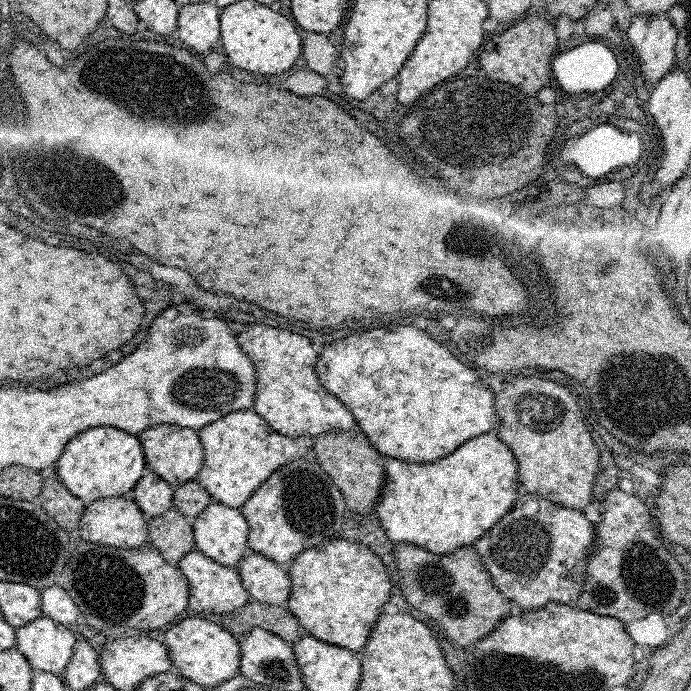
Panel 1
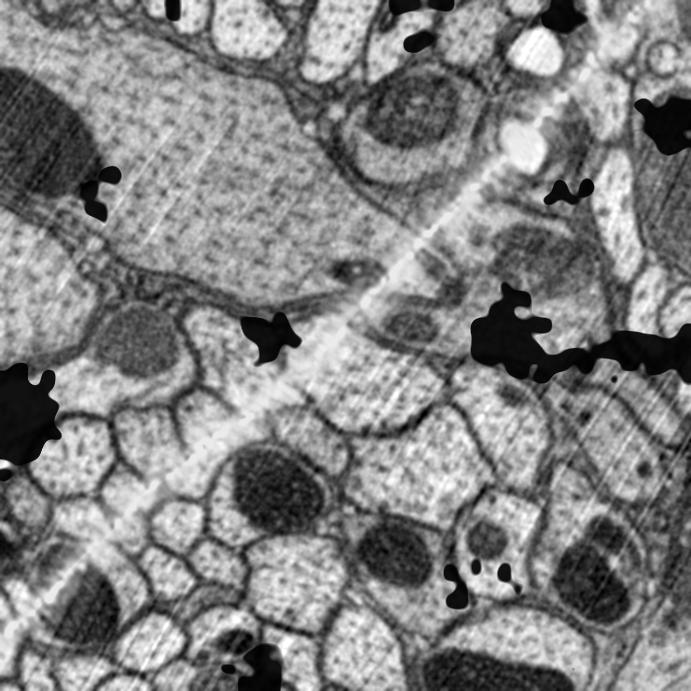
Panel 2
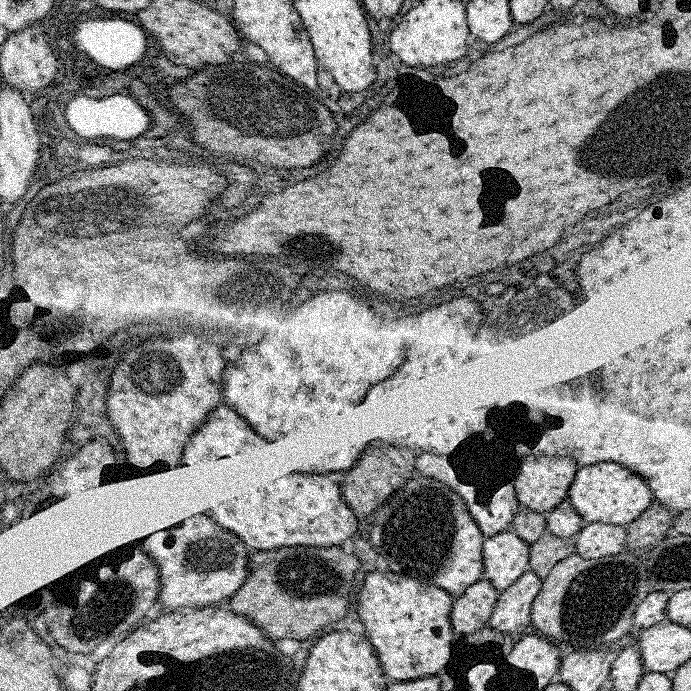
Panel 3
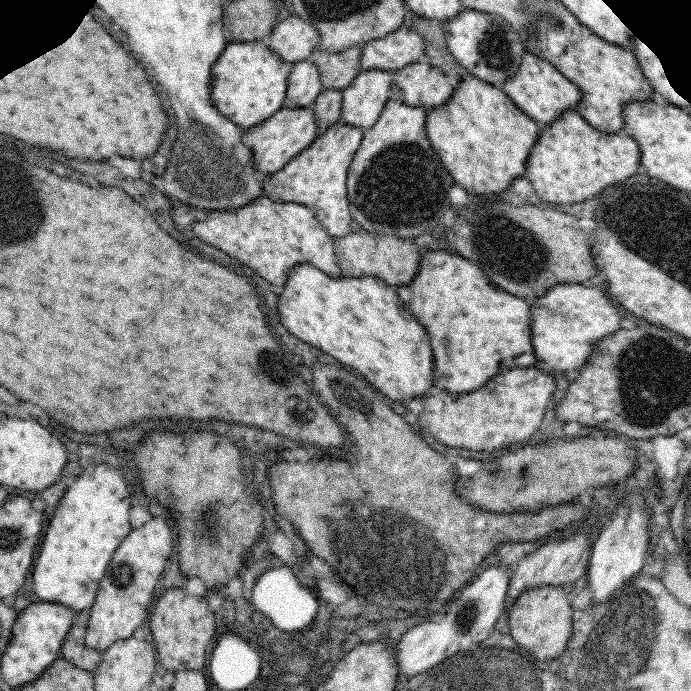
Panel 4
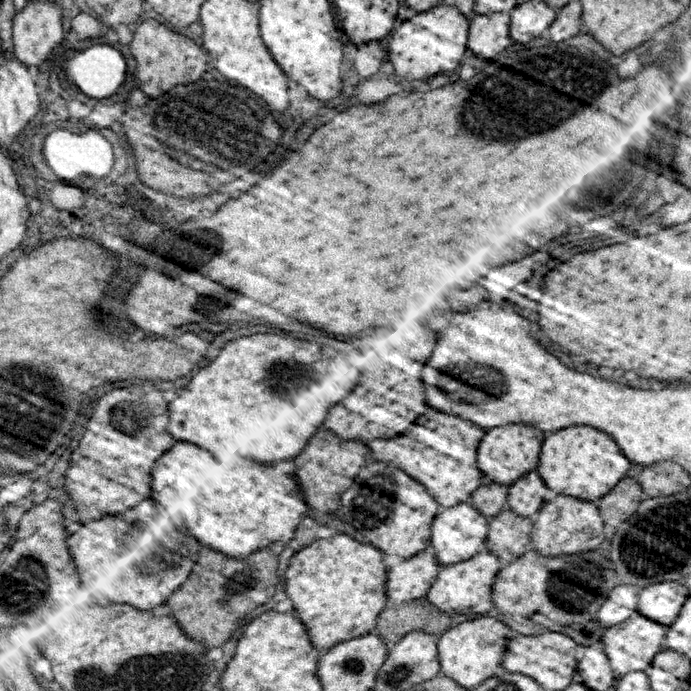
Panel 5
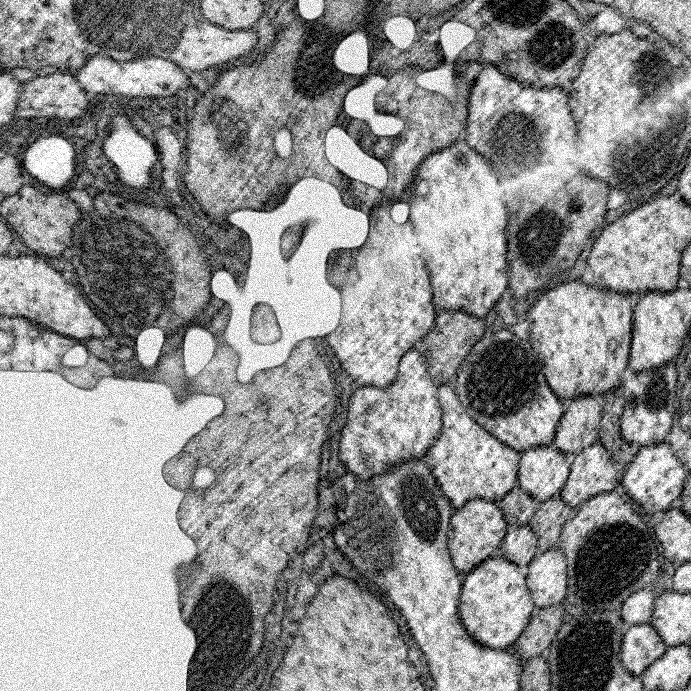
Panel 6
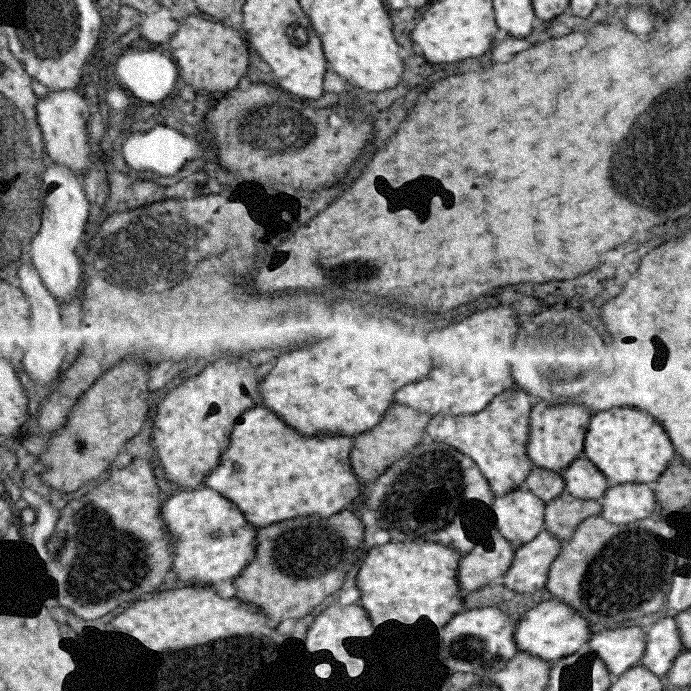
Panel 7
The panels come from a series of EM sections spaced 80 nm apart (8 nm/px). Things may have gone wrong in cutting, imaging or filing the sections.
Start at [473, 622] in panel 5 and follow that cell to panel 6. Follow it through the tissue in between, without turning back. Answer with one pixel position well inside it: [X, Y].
[654, 480]

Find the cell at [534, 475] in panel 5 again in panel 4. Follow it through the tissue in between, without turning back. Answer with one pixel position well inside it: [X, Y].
[304, 87]

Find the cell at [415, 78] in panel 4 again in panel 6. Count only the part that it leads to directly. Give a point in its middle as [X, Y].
[580, 423]

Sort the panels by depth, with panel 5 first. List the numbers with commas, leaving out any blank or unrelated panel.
5, 1, 6, 3, 2, 7, 4

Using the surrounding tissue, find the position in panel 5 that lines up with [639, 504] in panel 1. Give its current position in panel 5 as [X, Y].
[38, 510]

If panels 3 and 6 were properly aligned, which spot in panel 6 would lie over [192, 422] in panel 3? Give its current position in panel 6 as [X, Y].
[411, 175]

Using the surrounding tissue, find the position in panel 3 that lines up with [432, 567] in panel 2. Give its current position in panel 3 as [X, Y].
[279, 574]

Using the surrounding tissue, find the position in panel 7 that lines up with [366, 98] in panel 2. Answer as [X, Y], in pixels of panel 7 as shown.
[316, 110]

